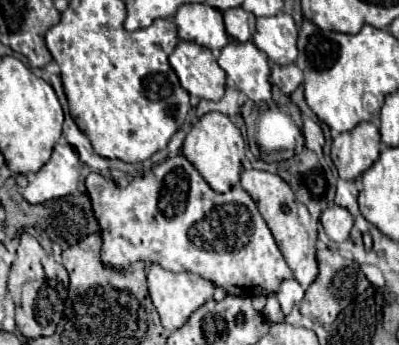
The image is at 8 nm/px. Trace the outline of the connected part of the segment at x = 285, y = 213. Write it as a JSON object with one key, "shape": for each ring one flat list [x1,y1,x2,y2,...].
{"shape":[[245,170,241,174,241,186,255,200,263,220,267,222,279,250,283,252,287,264,293,270,295,280,307,288,317,278,317,260,315,260,315,242,317,242,317,222,311,220,311,214,305,204,301,204,289,184,271,172,261,170]]}

